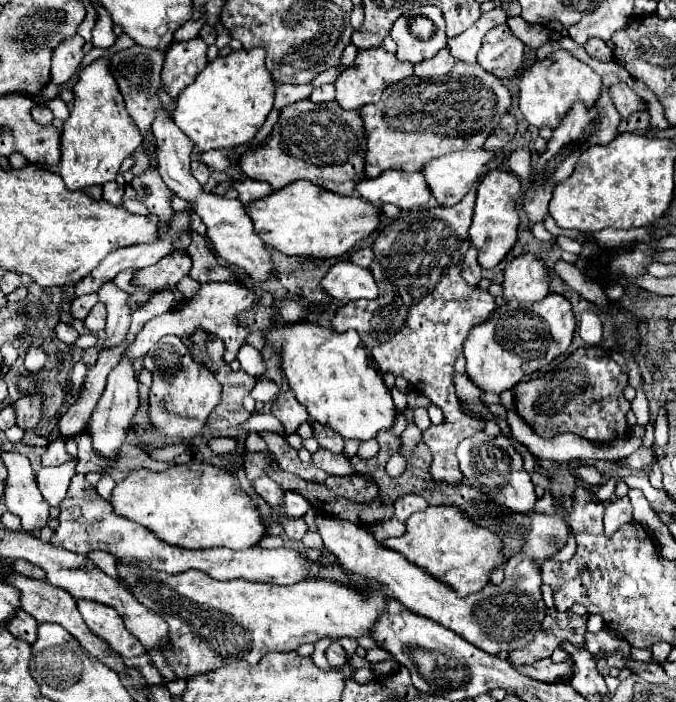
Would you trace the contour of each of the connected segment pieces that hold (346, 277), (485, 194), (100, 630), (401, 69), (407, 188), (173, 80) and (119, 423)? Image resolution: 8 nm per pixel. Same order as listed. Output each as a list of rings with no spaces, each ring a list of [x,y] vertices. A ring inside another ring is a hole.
[[[352,261],[336,263],[320,283],[326,293],[338,301],[356,301],[356,299],[376,299],[378,285],[370,269],[356,267]]]
[[[504,169],[488,171],[478,185],[476,207],[474,207],[474,217],[470,225],[470,241],[478,249],[478,263],[486,269],[496,267],[504,259],[504,255],[514,247],[518,239],[520,217],[518,217],[516,201],[512,195],[522,195],[520,181],[514,173],[504,171]]]
[[[80,599],[78,611],[86,621],[88,629],[102,641],[106,641],[122,657],[140,657],[146,653],[142,643],[124,627],[122,617],[112,607],[90,599]]]
[[[376,47],[376,49],[364,49],[358,53],[356,61],[352,67],[348,67],[334,83],[336,87],[336,101],[340,107],[344,107],[346,111],[354,111],[360,109],[368,103],[376,103],[382,95],[382,91],[402,79],[408,79],[414,75],[414,65],[412,63],[402,63],[396,59],[394,53],[388,53],[384,47]]]
[[[384,171],[384,175],[374,179],[362,179],[356,191],[370,203],[394,203],[402,209],[424,205],[432,197],[432,191],[428,191],[428,183],[424,183],[424,175],[420,171]]]
[[[202,39],[174,43],[174,47],[166,53],[166,63],[162,69],[164,91],[176,99],[178,93],[188,87],[206,65],[206,43]]]
[[[126,351],[120,355],[118,365],[110,371],[108,375],[108,383],[106,389],[88,421],[88,433],[92,435],[92,447],[100,453],[100,457],[108,457],[114,459],[120,445],[124,443],[124,433],[132,423],[132,417],[138,409],[138,381],[136,381],[136,373],[134,373],[134,359],[126,357]]]

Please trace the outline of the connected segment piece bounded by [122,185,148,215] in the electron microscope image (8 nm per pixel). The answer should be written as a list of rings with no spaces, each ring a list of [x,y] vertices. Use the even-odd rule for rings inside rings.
[[[130,185],[124,187],[124,199],[122,199],[122,207],[130,213],[138,213],[138,215],[148,215],[148,209],[136,201],[136,193],[132,191]]]

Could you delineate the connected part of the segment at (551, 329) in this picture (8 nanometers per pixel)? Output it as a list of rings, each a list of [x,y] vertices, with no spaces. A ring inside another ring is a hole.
[[[548,293],[542,301],[532,303],[532,305],[526,305],[526,303],[506,303],[502,307],[496,307],[492,311],[492,315],[482,325],[474,327],[468,333],[468,339],[464,341],[466,375],[484,393],[500,395],[506,389],[514,389],[514,385],[518,385],[518,381],[524,375],[530,375],[530,373],[538,371],[540,367],[548,365],[550,361],[554,361],[556,357],[566,353],[566,349],[572,343],[574,329],[576,329],[576,319],[574,319],[570,301],[564,295],[558,295],[558,293]]]

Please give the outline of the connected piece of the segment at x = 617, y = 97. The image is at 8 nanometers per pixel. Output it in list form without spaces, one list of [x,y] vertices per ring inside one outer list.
[[[614,83],[608,87],[608,91],[610,91],[610,97],[622,117],[628,117],[632,111],[646,109],[644,101],[626,83]]]

